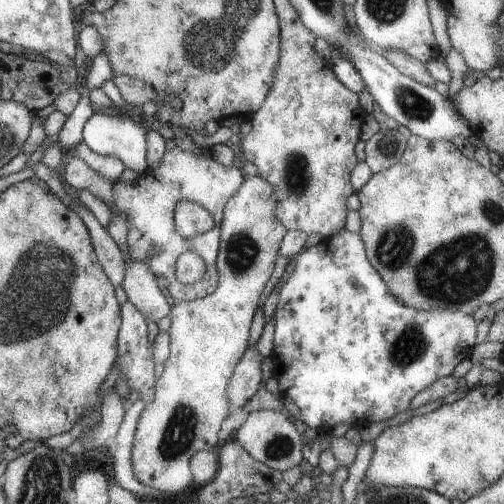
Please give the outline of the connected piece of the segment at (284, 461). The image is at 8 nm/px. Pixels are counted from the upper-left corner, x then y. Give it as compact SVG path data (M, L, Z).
M262 409L247 413L247 418L233 431L233 440L243 447L243 450L273 470L287 470L293 468L305 458L301 454L301 427L292 418L283 413Z

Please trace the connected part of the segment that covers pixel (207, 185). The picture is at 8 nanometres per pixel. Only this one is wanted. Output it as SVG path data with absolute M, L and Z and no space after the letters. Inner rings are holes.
M174 147L163 153L157 168L142 172L132 182L115 181L112 186L113 202L106 206L110 209L111 216L118 212L127 215L126 248L130 258L145 261L156 277L167 278L167 290L175 301L190 301L211 294L217 286L215 259L219 248L222 212L229 197L237 192L242 180L241 172L234 165L219 164L213 160L210 153L192 155ZM181 199L196 202L205 208L213 219L213 226L205 232L182 237L175 230L173 218L175 205ZM151 247L154 248L154 254L148 256L147 252ZM185 251L195 252L206 264L201 280L188 285L179 283L174 275L175 261Z

